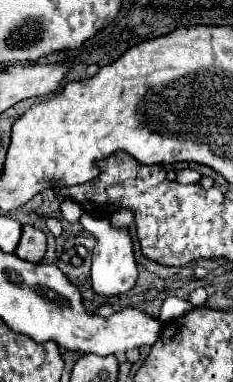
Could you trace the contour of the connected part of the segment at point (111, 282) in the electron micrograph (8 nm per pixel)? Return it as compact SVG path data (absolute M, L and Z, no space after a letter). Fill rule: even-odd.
M90 214L80 216L80 226L94 234L96 246L92 250L92 270L90 270L90 280L92 280L92 292L96 296L120 296L128 292L134 282L136 282L136 260L132 252L132 240L128 230L116 230L110 226L108 218L92 218Z

